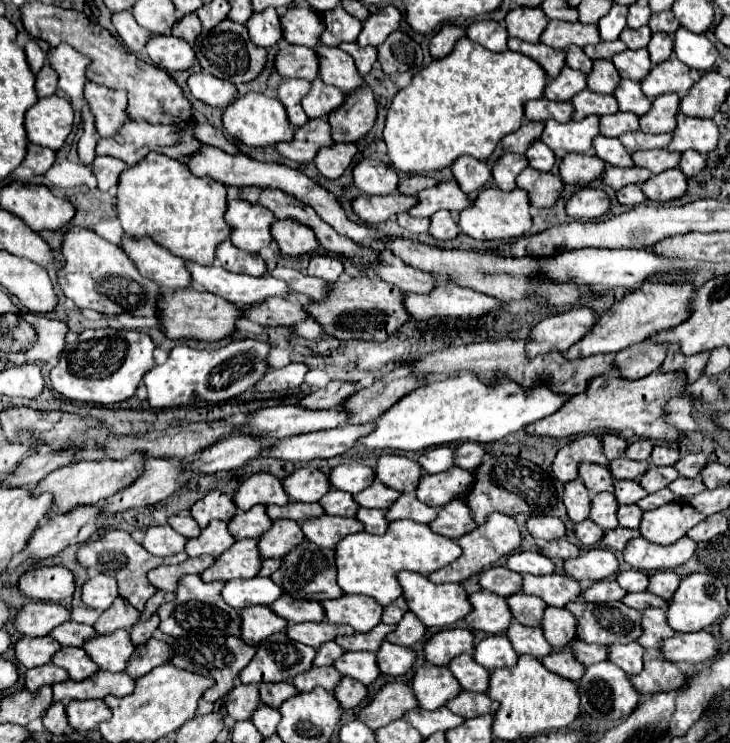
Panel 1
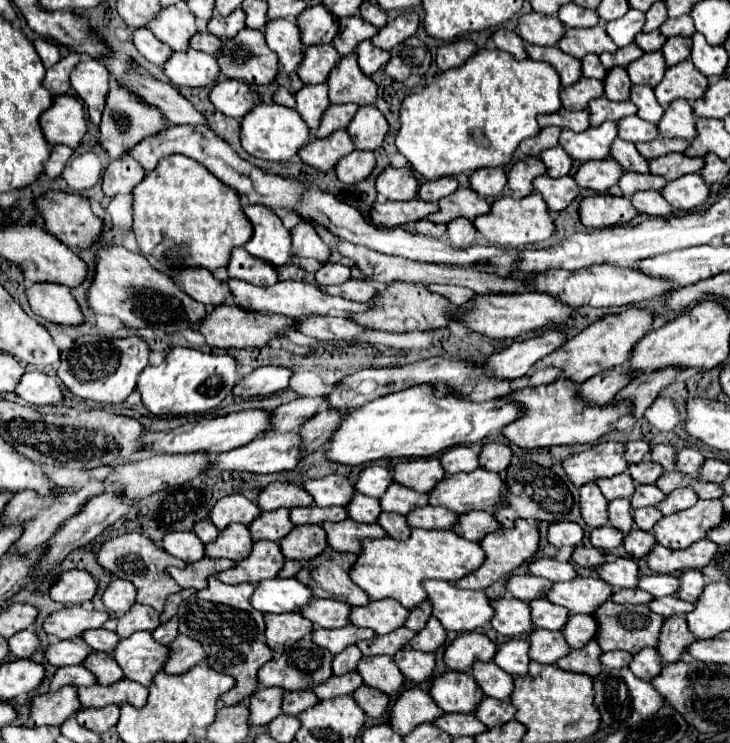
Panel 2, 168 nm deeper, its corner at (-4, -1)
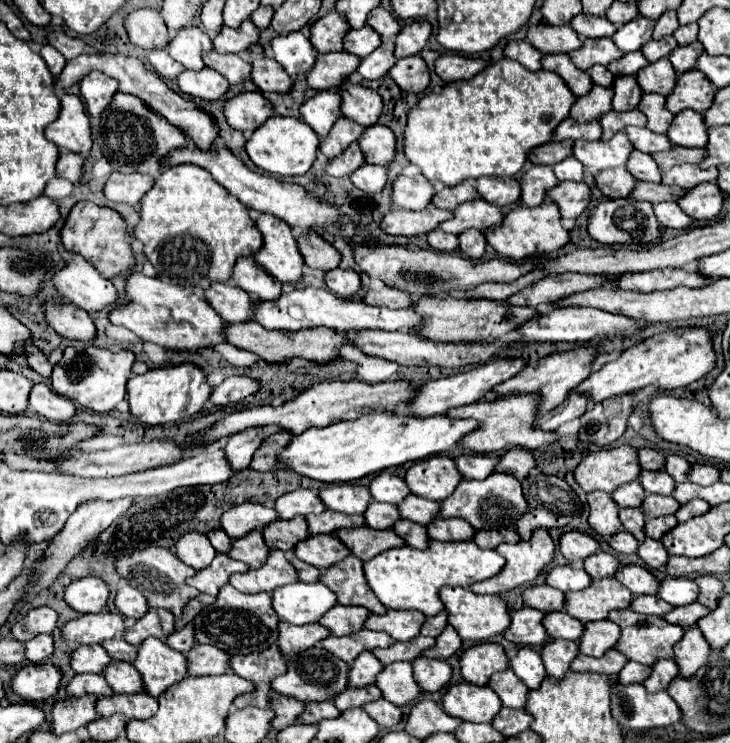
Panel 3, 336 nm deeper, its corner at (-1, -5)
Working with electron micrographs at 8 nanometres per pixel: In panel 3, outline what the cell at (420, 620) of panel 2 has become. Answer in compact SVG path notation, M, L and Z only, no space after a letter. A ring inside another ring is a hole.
M442 610L442 612L438 612L436 616L426 618L426 622L424 622L424 624L422 624L422 628L420 628L420 634L436 638L436 636L442 632L442 628L444 628L444 626L446 626L446 612Z

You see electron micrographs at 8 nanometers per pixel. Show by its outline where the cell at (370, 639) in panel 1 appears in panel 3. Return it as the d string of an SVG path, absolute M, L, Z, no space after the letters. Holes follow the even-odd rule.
M416 636L408 642L392 642L388 648L374 648L372 654L382 662L382 664L392 664L396 660L414 660L420 656L420 652L424 648L434 646L434 638L426 638L426 636Z

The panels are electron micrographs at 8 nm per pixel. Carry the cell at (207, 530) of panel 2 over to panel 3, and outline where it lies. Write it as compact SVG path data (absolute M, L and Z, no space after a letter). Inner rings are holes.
M212 530L212 532L206 532L206 536L218 554L224 554L230 550L230 538L226 536L224 530Z

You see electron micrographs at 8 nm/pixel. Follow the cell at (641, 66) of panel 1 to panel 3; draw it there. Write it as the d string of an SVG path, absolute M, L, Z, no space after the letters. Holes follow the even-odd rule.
M664 58L658 62L650 62L646 68L642 68L636 74L636 80L642 92L656 92L656 94L668 96L676 84L676 76L678 74L674 72L668 58Z

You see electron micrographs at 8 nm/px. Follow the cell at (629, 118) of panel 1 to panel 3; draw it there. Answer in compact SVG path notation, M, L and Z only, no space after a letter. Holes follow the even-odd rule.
M626 128L624 132L628 140L632 140L632 146L646 154L668 150L672 146L666 134L656 134L656 132L650 132L648 128Z

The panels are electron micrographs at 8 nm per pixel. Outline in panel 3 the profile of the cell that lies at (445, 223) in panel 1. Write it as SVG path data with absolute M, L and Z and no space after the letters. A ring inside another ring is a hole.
M468 228L468 232L462 232L460 236L460 252L470 258L480 258L486 248L486 238L482 232L476 232L476 228Z

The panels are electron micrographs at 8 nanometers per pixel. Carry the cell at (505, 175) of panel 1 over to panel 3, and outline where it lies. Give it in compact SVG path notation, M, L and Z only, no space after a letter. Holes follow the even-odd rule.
M532 166L520 176L520 202L524 206L538 206L542 204L546 190L556 186L558 180L552 172L552 166Z

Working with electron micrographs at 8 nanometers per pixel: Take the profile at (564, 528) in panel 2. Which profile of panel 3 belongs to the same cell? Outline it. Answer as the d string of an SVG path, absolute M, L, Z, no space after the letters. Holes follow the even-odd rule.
M570 530L560 536L558 548L566 560L584 560L586 556L598 550L598 542L590 534Z

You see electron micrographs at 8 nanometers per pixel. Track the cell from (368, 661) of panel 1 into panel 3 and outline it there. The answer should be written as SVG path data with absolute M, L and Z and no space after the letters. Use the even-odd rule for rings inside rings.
M392 662L384 666L384 672L376 676L376 686L382 692L382 698L404 706L420 696L420 686L412 678L412 664L410 662Z

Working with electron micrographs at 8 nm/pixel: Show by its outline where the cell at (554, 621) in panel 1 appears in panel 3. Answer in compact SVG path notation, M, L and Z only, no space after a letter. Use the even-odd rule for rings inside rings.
M598 620L592 624L584 624L584 636L578 640L578 650L588 656L602 656L610 650L620 636L620 628L610 620Z

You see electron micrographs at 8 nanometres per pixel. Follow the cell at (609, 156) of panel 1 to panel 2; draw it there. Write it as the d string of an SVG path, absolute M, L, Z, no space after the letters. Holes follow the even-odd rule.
M617 138L615 144L611 146L611 156L613 156L625 170L641 172L641 174L647 174L647 172L649 172L647 160L637 152L635 144L631 144L631 142L625 142L625 140Z

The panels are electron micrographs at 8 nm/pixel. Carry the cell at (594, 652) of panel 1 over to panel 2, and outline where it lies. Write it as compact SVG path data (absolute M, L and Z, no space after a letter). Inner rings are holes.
M617 650L617 652L605 652L603 654L603 666L605 668L627 668L629 666L629 662L633 660L633 654L631 652L621 652L621 650Z

